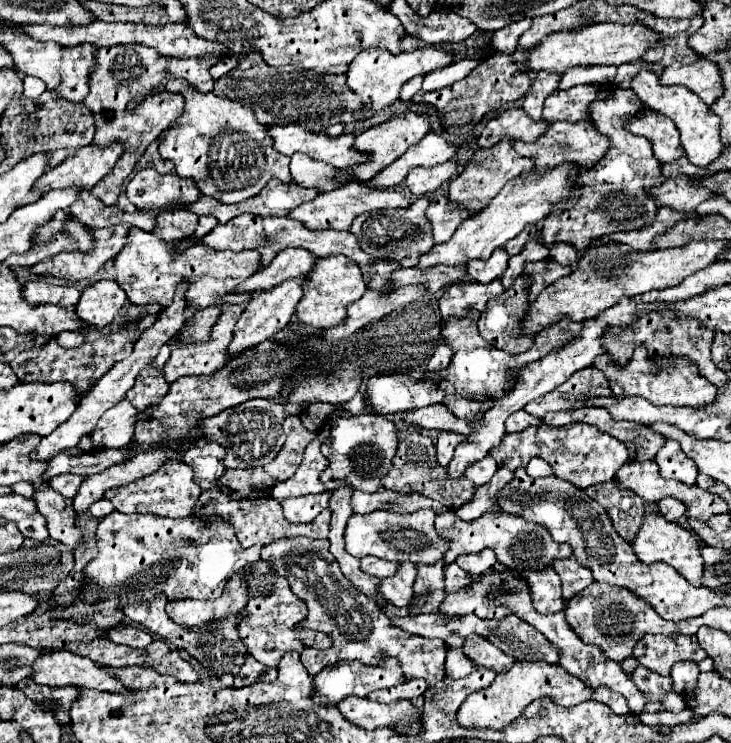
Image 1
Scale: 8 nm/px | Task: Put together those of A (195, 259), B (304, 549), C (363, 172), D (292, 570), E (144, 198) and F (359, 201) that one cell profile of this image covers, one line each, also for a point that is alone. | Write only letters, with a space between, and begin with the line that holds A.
A
B D
C
E
F

